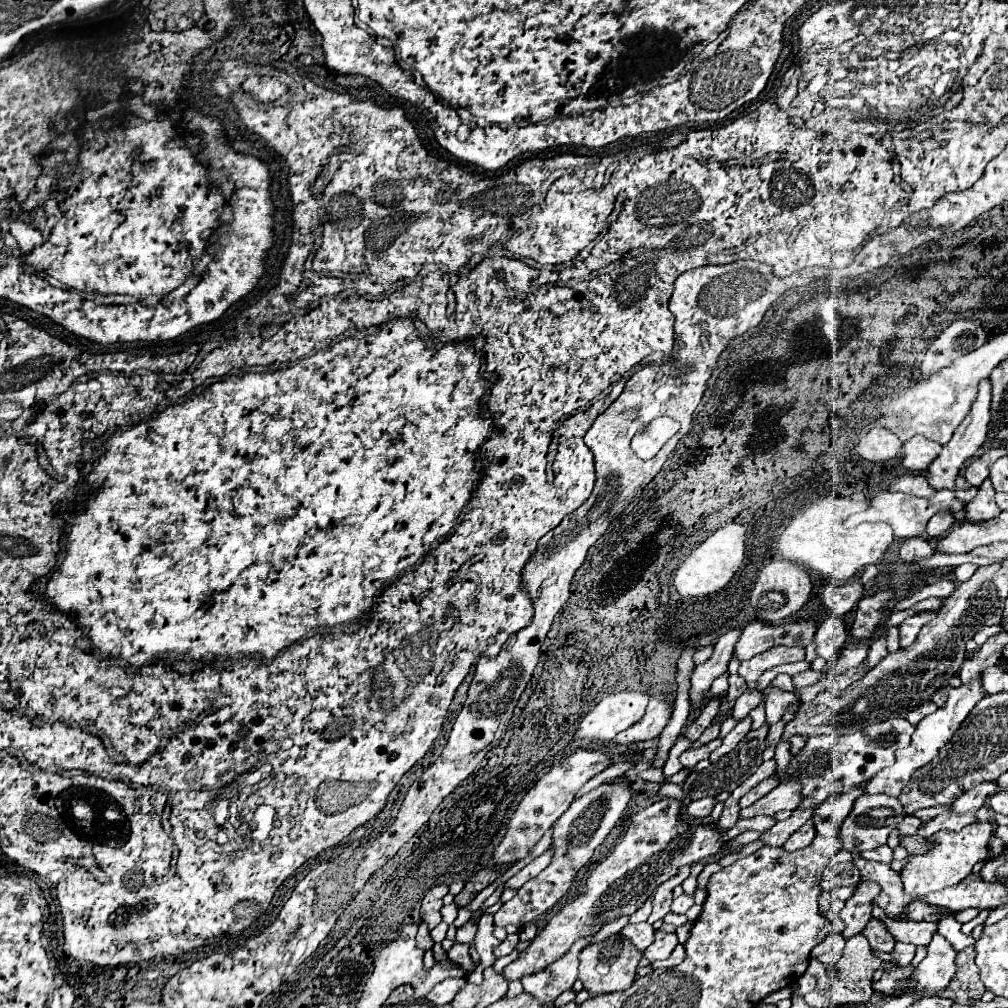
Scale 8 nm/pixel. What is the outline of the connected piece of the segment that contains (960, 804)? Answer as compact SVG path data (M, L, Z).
M988 782L988 784L980 784L968 792L964 792L964 796L960 796L956 802L950 804L950 812L954 814L974 814L978 808L984 806L986 798L996 792L996 782Z

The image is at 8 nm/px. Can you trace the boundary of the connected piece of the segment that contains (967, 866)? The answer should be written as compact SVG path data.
M974 822L966 828L962 828L960 832L940 830L940 832L932 834L930 838L934 840L934 846L930 846L930 850L926 850L922 854L912 854L910 860L906 862L906 866L902 868L900 876L902 876L904 890L908 894L926 896L930 892L940 892L948 886L960 884L972 872L972 866L976 862L982 862L990 856L988 842L990 842L992 834L994 834L994 826L990 822L986 822L986 824Z

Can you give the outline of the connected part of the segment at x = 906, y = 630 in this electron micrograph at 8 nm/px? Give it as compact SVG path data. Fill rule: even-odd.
M918 612L912 618L906 618L900 624L900 650L908 648L914 642L914 638L918 636L918 632L922 630L922 626L934 618L936 618L936 612Z

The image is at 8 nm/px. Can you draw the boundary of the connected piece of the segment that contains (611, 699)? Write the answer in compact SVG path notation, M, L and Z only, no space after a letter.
M624 690L614 696L608 696L604 702L598 702L596 708L584 716L576 730L576 738L582 740L614 740L618 732L636 724L646 710L648 692L642 690Z

